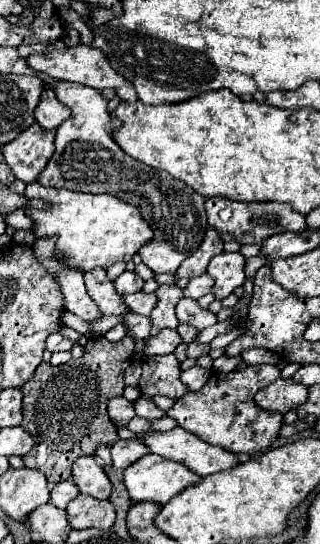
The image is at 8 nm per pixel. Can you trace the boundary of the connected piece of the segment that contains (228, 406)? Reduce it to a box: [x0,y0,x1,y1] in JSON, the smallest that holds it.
[168,364,284,454]

